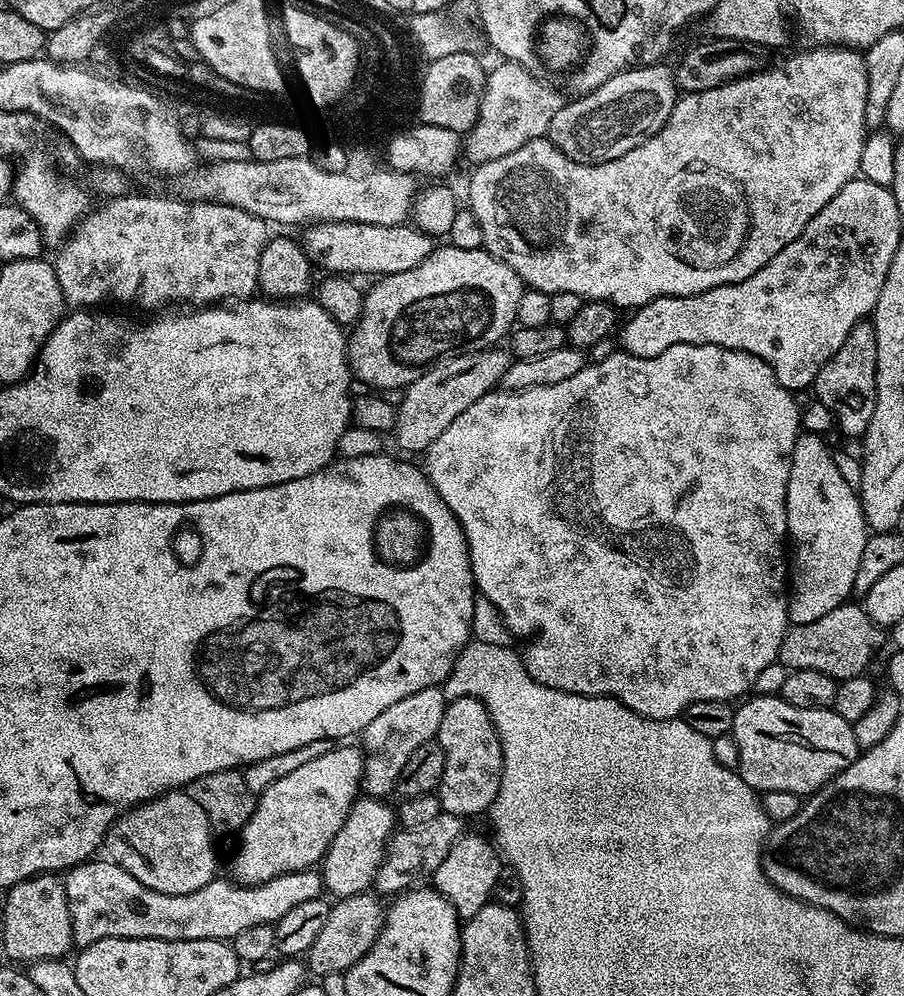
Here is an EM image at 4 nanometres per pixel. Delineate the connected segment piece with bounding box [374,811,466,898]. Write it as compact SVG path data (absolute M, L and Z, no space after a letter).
M441 811L438 818L426 822L423 826L393 831L392 839L388 841L384 849L384 861L376 867L374 888L377 890L375 891L381 897L392 898L408 891L409 888L431 881L438 866L442 866L442 861L446 859L446 854L450 854L450 846L454 846L458 837L465 835L464 824L465 821L461 817Z

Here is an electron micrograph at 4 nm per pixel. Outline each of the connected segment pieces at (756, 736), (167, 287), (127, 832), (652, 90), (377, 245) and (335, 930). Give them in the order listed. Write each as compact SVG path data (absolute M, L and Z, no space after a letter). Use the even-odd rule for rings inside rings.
M779 694L751 696L735 709L730 734L738 742L740 777L757 793L786 790L807 797L860 755L862 749L855 740L852 724L835 710L798 710Z
M132 195L109 199L101 208L93 207L59 245L60 253L54 257L54 263L65 305L76 310L92 310L103 305L100 304L103 300L113 300L136 308L164 310L169 306L239 302L257 291L258 258L262 258L262 250L270 239L265 220L229 204Z
M187 791L164 792L145 804L137 804L112 823L106 837L106 852L112 863L122 866L126 874L138 878L142 886L150 886L150 890L158 890L158 894L194 894L194 890L202 890L212 880L217 879L216 848L212 845L214 833L210 826L210 818L198 802Z
M664 62L626 68L593 92L569 99L564 108L554 114L546 139L574 162L610 162L658 134L658 130L666 126L677 99L673 69L667 68Z
M312 222L302 235L302 247L332 274L355 274L379 278L390 274L402 274L402 270L414 270L418 262L426 262L434 247L433 237L411 223L394 226L374 226L358 222Z
M361 894L354 902L340 902L332 907L326 926L322 926L318 938L314 938L314 946L306 954L306 968L311 975L313 972L316 978L323 978L335 972L345 973L372 949L384 925L386 908L379 902L375 895Z

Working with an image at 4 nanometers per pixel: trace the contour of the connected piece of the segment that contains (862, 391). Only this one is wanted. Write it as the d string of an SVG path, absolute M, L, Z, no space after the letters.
M861 322L846 334L846 342L838 346L830 362L826 362L816 375L815 399L831 410L835 427L848 436L863 437L866 426L870 426L870 414L874 414L877 362L878 342L874 342L874 330L871 323Z

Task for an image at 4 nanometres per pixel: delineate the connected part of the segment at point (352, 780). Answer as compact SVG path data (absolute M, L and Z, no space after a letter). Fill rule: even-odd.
M334 746L326 754L318 754L318 758L313 758L311 762L305 762L299 770L293 770L290 774L286 774L286 778L278 778L278 782L274 782L270 786L266 786L264 792L259 793L256 809L254 814L246 822L246 826L241 828L238 833L240 845L236 848L236 853L232 856L232 872L231 879L237 884L261 884L270 878L278 878L287 872L306 872L315 869L317 865L323 861L326 850L330 846L330 842L334 842L334 834L338 834L338 830L342 830L342 822L346 822L346 814L350 814L350 806L354 806L356 797L361 795L362 785L364 782L364 753L359 747L356 748L340 748L344 746Z

